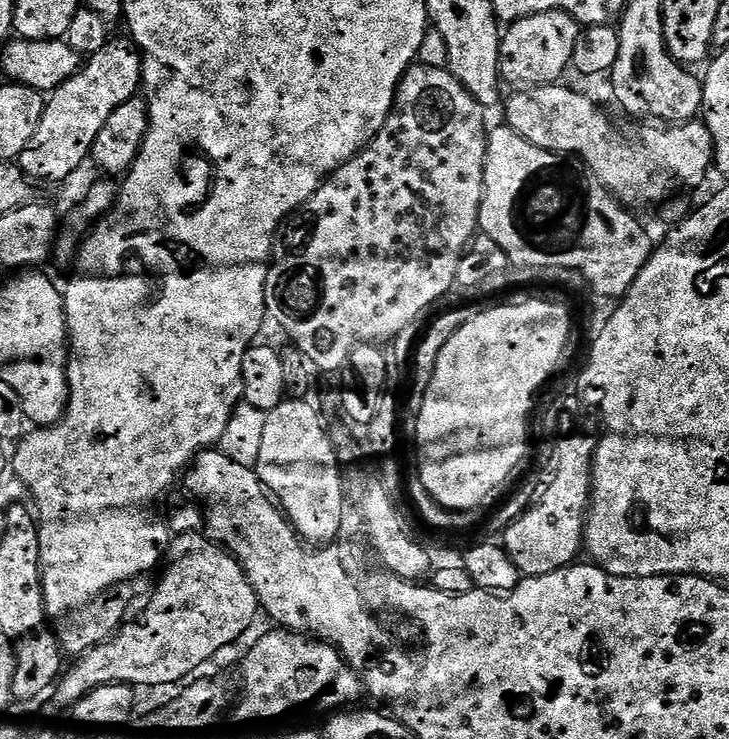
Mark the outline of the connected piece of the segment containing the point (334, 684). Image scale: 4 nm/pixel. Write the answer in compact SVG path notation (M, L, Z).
M276 630L280 632L268 632L248 653L244 656L244 665L240 668L240 705L236 708L236 716L240 720L284 720L287 716L304 716L315 708L332 708L328 710L340 710L345 707L347 700L355 698L362 692L362 676L353 665L349 664L340 655L340 649L319 638L313 638L300 630Z

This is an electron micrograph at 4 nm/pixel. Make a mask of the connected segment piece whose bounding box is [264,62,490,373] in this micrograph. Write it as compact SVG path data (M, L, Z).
M415 63L409 68L407 74L402 78L402 82L398 86L396 91L396 100L392 104L392 109L388 115L388 121L382 126L382 130L378 130L376 137L366 145L360 153L354 158L350 158L341 166L341 168L335 168L331 176L321 184L320 188L306 201L300 208L297 208L287 220L280 226L279 232L276 233L276 242L274 245L274 251L272 258L268 266L268 277L264 283L264 306L269 317L272 316L278 323L284 327L284 332L289 336L291 343L302 350L302 354L306 354L306 358L310 358L310 362L316 364L317 369L323 370L324 368L328 372L339 373L341 369L348 363L348 356L354 349L360 344L379 344L383 345L384 340L387 342L395 341L396 337L400 333L406 330L406 326L416 324L419 321L419 316L431 306L435 300L440 300L447 294L451 288L454 288L456 284L456 275L458 274L458 262L462 262L464 252L467 250L469 244L476 239L478 235L478 229L480 227L480 207L482 206L482 198L484 197L484 163L486 162L486 154L488 153L488 134L490 131L489 125L484 125L484 116L486 116L486 109L472 97L468 92L466 86L462 84L452 72L448 71L447 67L435 68L434 66L428 66L422 63Z

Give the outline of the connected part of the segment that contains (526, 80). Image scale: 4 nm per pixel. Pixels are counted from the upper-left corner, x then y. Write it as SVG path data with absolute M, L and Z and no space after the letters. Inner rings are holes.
M560 8L546 10L538 14L530 14L526 18L516 20L513 24L503 29L500 37L500 74L505 81L512 86L539 86L542 84L554 84L563 81L564 71L569 71L574 54L574 46L578 46L582 26L569 12L563 12Z

